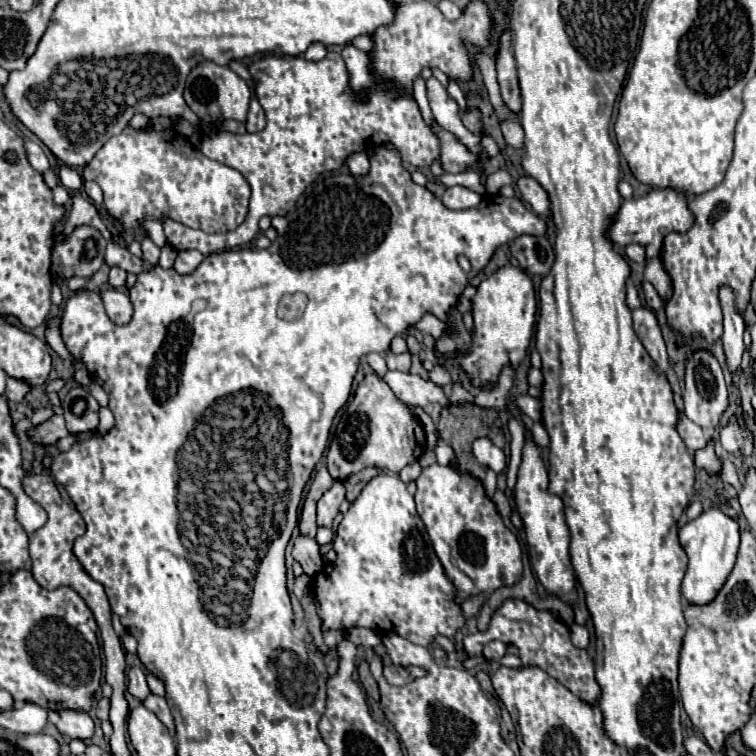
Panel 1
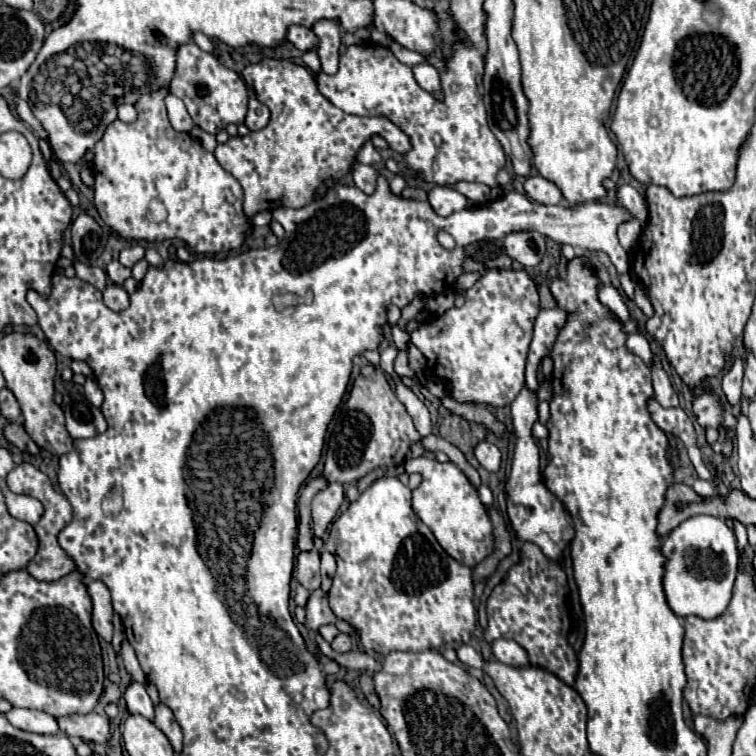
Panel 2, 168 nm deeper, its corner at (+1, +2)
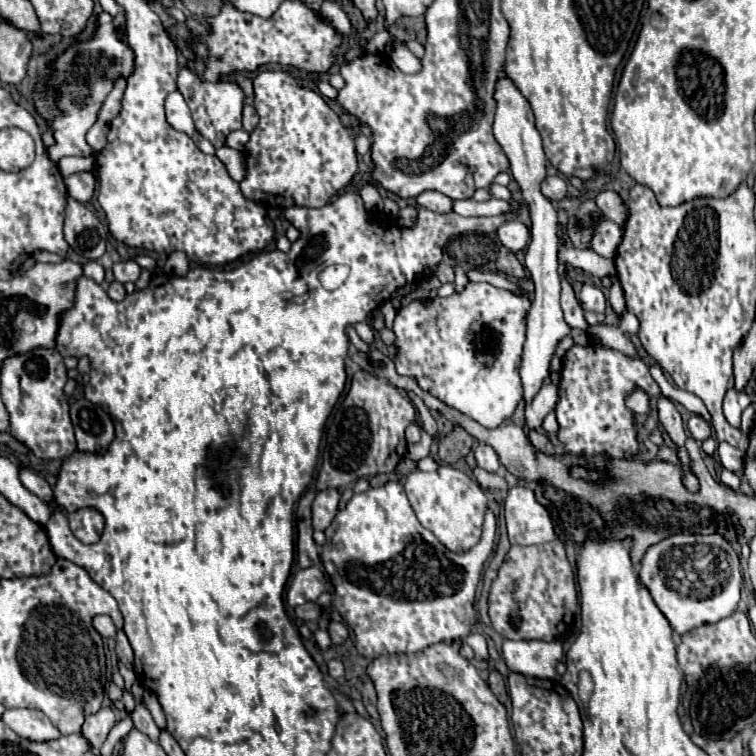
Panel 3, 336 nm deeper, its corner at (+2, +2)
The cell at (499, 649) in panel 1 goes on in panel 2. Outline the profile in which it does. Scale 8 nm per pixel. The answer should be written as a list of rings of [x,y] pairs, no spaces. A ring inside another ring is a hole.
[[[497,639],[491,643],[491,649],[493,649],[493,655],[505,665],[511,665],[511,667],[527,667],[529,665],[527,651],[511,639]]]

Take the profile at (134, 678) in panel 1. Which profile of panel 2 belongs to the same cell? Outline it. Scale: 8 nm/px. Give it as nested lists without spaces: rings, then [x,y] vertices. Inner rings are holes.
[[[131,683],[125,691],[125,701],[127,701],[127,711],[131,715],[143,715],[145,719],[155,719],[155,709],[153,703],[141,683]]]

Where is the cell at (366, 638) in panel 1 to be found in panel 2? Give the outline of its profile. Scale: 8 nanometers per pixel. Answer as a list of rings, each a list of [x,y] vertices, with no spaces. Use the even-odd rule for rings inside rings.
[[[317,589],[309,595],[309,601],[305,603],[305,613],[307,613],[307,627],[309,629],[319,629],[321,625],[333,623],[339,631],[343,633],[353,633],[353,627],[349,623],[345,623],[343,619],[337,619],[333,613],[329,613],[329,605],[327,605],[327,595]]]

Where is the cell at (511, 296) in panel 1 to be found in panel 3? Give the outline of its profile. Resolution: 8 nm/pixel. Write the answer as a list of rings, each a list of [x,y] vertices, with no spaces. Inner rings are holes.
[[[468,283],[460,295],[454,293],[444,299],[432,297],[426,303],[412,301],[408,307],[398,311],[392,327],[398,345],[396,371],[400,375],[414,377],[424,391],[430,391],[434,397],[478,421],[480,425],[498,427],[514,413],[518,401],[522,399],[520,357],[528,309],[530,299],[526,291],[514,293],[508,289],[498,289],[490,283]]]

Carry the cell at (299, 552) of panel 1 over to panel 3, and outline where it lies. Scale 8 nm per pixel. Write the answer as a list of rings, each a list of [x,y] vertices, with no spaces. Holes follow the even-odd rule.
[[[308,567],[308,569],[298,569],[292,577],[292,585],[288,589],[288,605],[304,605],[308,601],[316,601],[322,591],[326,591],[326,573],[318,567]]]

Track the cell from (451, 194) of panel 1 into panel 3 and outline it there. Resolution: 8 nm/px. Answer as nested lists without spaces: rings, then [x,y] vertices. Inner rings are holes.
[[[424,191],[422,195],[416,197],[416,203],[434,213],[450,213],[454,205],[454,201],[448,195],[442,195],[438,191]]]

